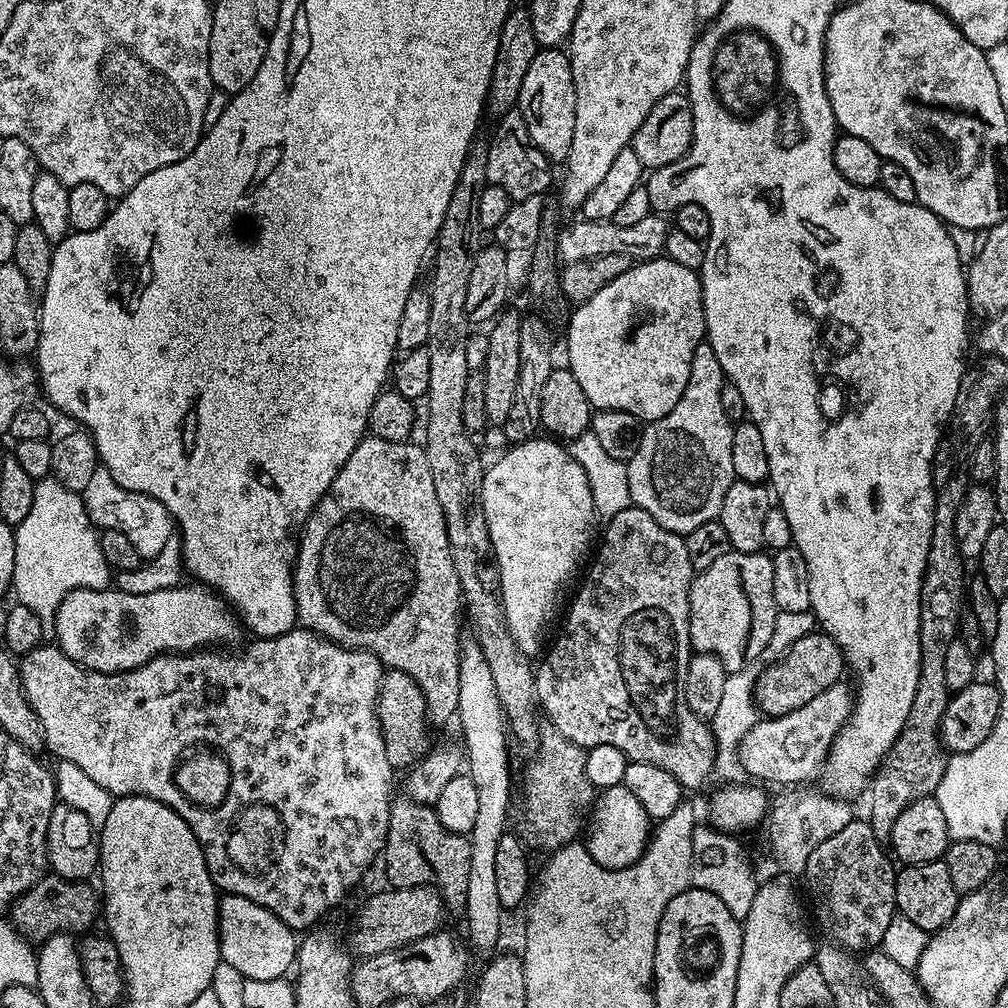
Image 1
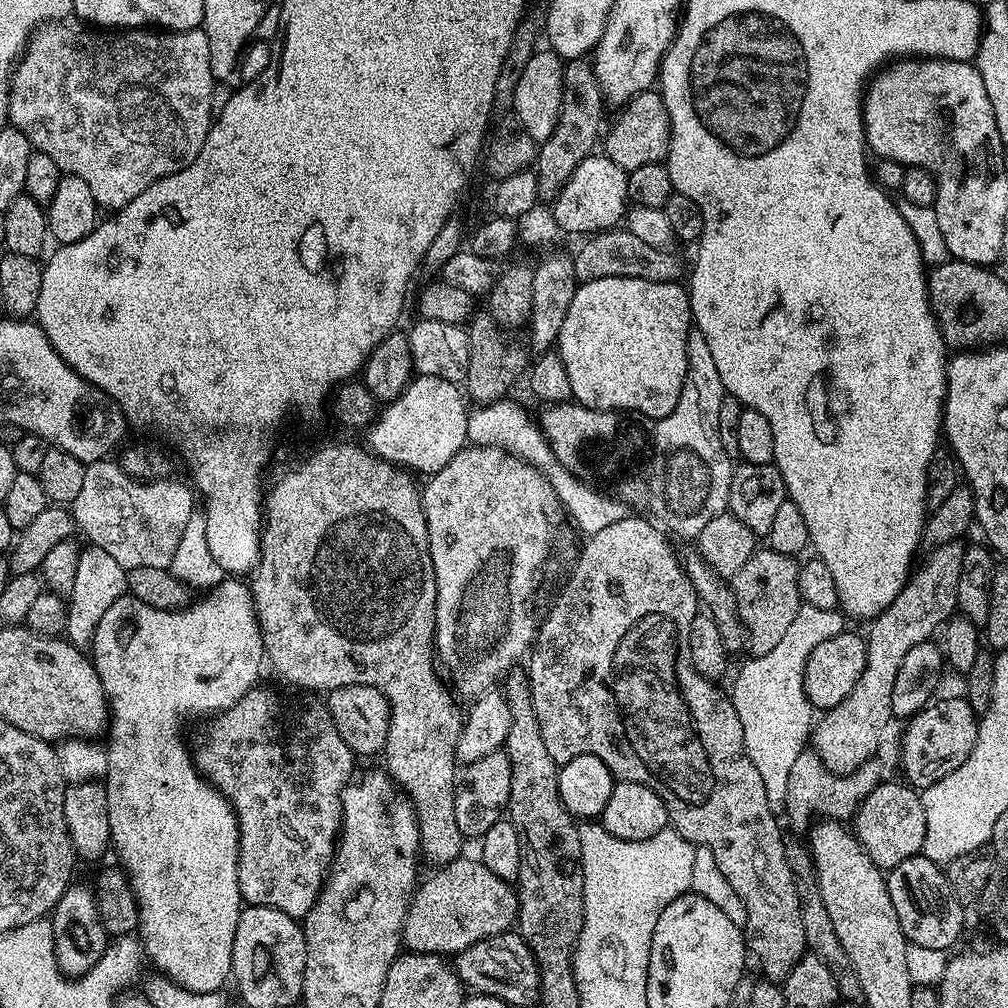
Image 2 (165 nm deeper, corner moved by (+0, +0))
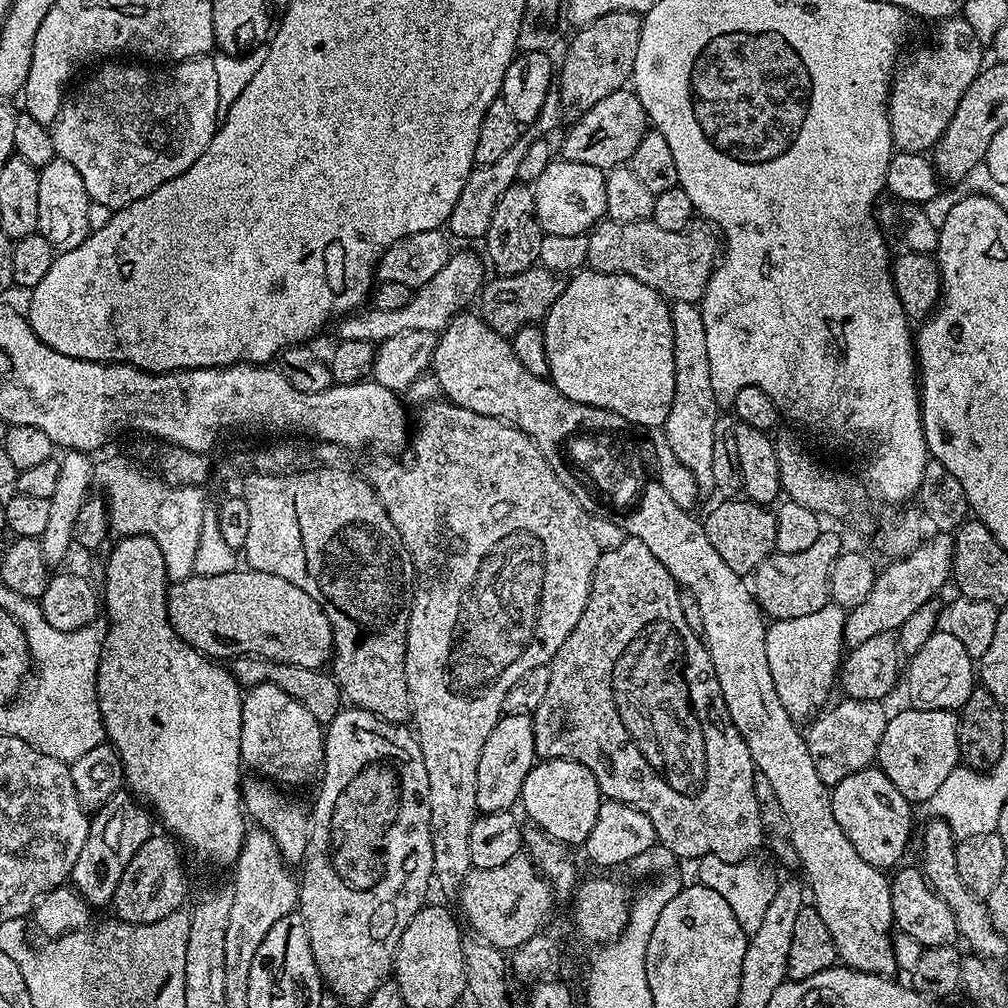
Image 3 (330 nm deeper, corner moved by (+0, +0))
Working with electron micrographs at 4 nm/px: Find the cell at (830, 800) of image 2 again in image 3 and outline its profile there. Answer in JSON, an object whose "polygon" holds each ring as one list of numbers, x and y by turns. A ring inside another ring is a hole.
{"polygon":[[847,698,841,701,841,704,832,704,827,710,821,711,808,725,813,724,806,728,810,758,814,758,814,770,818,770,818,778,822,778,822,782,829,786,835,786,842,782,842,778,858,770,873,767,889,718,881,701]]}

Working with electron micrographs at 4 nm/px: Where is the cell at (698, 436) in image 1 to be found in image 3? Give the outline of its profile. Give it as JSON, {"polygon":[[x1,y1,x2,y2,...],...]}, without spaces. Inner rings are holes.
{"polygon":[[675,301,671,305,672,309,672,333,674,334,674,402,670,406,670,414,666,418,662,429,663,439,668,441,670,450,674,450,675,456,678,457,678,462,682,462,682,466,686,466,686,470,690,470,690,474,696,479,696,484,701,490,712,488,714,482,714,473,710,471,714,466,714,426,716,425,716,417,718,415,718,405,714,398,714,389,710,387,710,358,706,358,706,325,702,323,702,314,696,304,690,302]]}

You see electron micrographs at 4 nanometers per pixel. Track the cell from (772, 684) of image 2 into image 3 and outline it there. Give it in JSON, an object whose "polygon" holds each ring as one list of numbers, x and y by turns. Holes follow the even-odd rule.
{"polygon":[[829,603,801,618,771,621,767,627,766,652,774,686,793,720,802,722,827,705,844,654,844,626,847,611]]}

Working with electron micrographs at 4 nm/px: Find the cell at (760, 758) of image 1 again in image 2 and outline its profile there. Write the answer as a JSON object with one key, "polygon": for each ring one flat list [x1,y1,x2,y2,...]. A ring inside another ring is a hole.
{"polygon":[[959,539,933,547,928,552,930,554,924,565,921,568,919,565,908,577,908,583,898,594,898,598,894,598,894,602,890,602,890,606,886,606,886,610,882,610,880,615,871,621,870,627,872,629,866,632,868,664,862,670,862,678,858,678,854,690,850,690,850,694,846,694,846,698,842,702,838,702,838,706,827,709,821,715,824,717,821,720,819,717,815,721,812,729,811,747,820,755,822,762,830,771,852,772,877,755,876,751,880,748,880,739,883,738,888,723,893,723,894,720,892,714,894,682,898,682,898,670,902,670,902,658,906,658,906,654,915,644,929,643,935,637,932,635,935,632,937,635,938,630,943,629,944,625,952,619,957,611,958,574,962,574,962,554,964,550,965,545]]}

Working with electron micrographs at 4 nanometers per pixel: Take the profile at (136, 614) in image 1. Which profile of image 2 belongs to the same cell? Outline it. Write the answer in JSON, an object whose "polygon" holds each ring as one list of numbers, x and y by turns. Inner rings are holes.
{"polygon":[[224,578,220,585,216,589,213,587,211,589,212,596,216,600,200,600,193,603,191,606,180,609,180,611,172,611,170,609,155,609,153,606,148,606,146,603,139,601,138,598,125,594,118,598,118,602,114,602,114,606,110,606,110,610,106,610,106,614,102,614,102,622,98,622,98,626,94,630,94,638,92,639,90,645,90,659,92,664,96,668,96,673,98,678,102,682,104,687,105,696,110,698,110,723,106,729,106,747,108,750,108,774,106,779,103,781,104,789,106,790,106,802,108,803,108,809,110,810,110,834,112,835,111,847,113,849,117,848,120,851,120,860,118,860,119,867,124,869,124,873,128,875,128,881,130,886,134,890,136,895,136,901,138,902,138,910,140,911,140,926,138,929,138,937,144,943,144,948,142,947,142,952,145,957,148,956,152,959,152,964,156,967,155,971,157,973,163,974,168,977,169,980,172,980,178,986,182,986,186,990,194,990,195,992,219,992,225,986,224,983,229,983,230,977,232,976,232,951,234,950,234,934,238,930,238,918,242,911,242,901,240,898,240,887,238,886,238,850,240,849,240,823,236,821,236,812,232,809,232,804,223,796,221,792,213,786,210,781,205,780,203,776,200,775,200,771,196,768,196,761,194,759,193,753,188,752,188,744,184,741,184,736,180,733,180,723,183,722,187,716,208,716,207,718,215,717,217,714,225,712,230,706,234,706,234,702,241,700,244,695,246,695,250,689,257,687,258,681,256,680,260,676,260,663,263,665,265,663,266,657,264,654,264,643,260,637,260,626,256,619,256,607,252,601,252,589,247,583,244,584,243,579,240,578]]}

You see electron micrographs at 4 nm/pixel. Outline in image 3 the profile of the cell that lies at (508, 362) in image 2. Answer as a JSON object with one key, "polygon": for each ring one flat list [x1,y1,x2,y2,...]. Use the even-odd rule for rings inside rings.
{"polygon":[[533,266,522,270,522,274,496,276,489,279,478,297,478,315,500,336,511,338,522,326,540,324,544,317,558,302,562,294,565,277,559,272,551,272,548,268]]}

